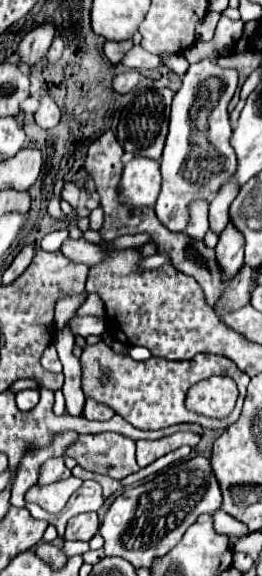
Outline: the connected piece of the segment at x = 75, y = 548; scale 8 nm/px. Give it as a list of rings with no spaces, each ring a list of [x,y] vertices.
[[[63,542],[63,546],[61,546],[61,552],[67,554],[67,558],[77,556],[77,554],[85,554],[87,550],[89,550],[87,542]]]

